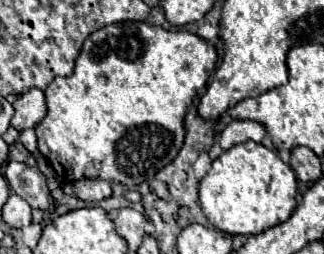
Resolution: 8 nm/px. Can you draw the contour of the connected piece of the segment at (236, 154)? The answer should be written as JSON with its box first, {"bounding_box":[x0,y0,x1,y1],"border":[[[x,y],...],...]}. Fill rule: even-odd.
{"bounding_box":[199,140,297,234],"border":[[[247,140],[225,150],[213,160],[211,170],[199,184],[199,202],[207,220],[227,234],[259,234],[285,222],[295,210],[297,178],[277,152]]]}

